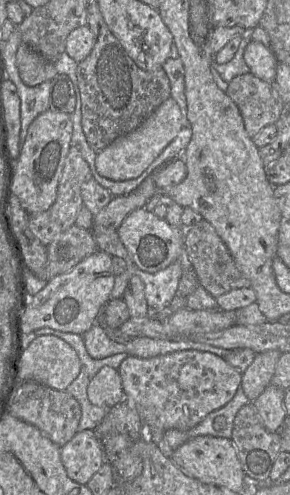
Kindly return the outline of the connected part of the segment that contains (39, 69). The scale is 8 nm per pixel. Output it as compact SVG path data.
M25 43L17 49L16 66L22 81L28 87L51 81L58 74L53 62L46 60Z

